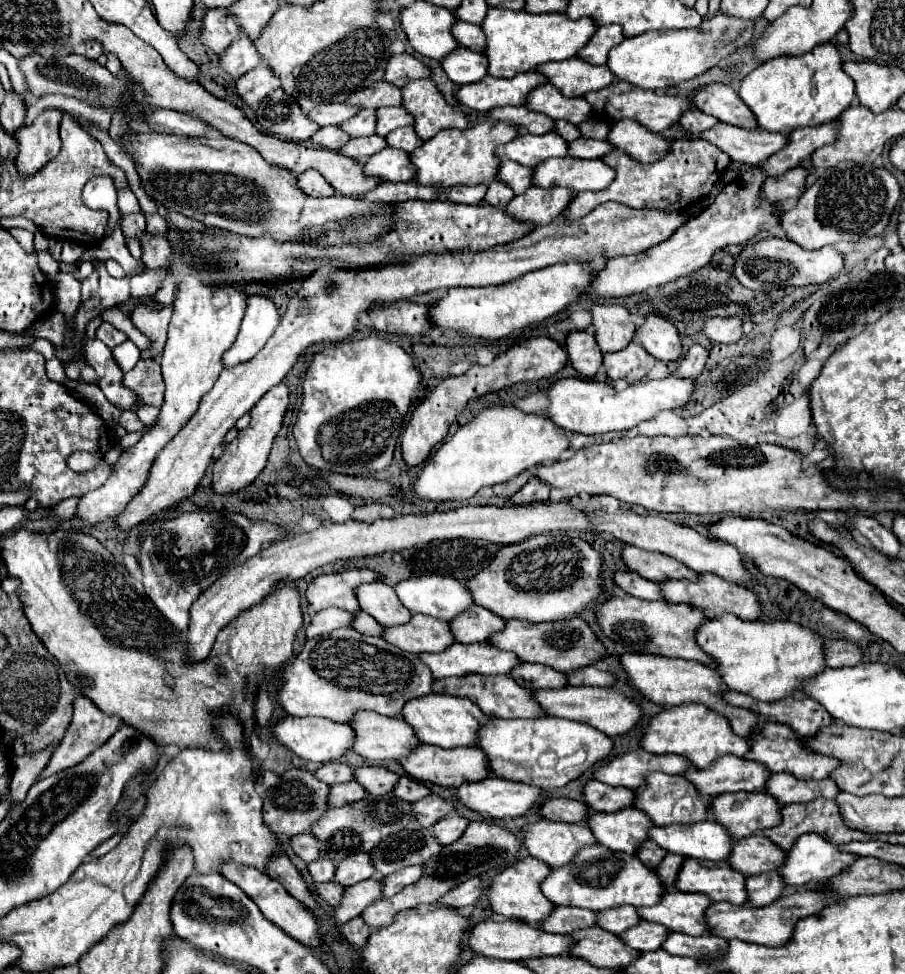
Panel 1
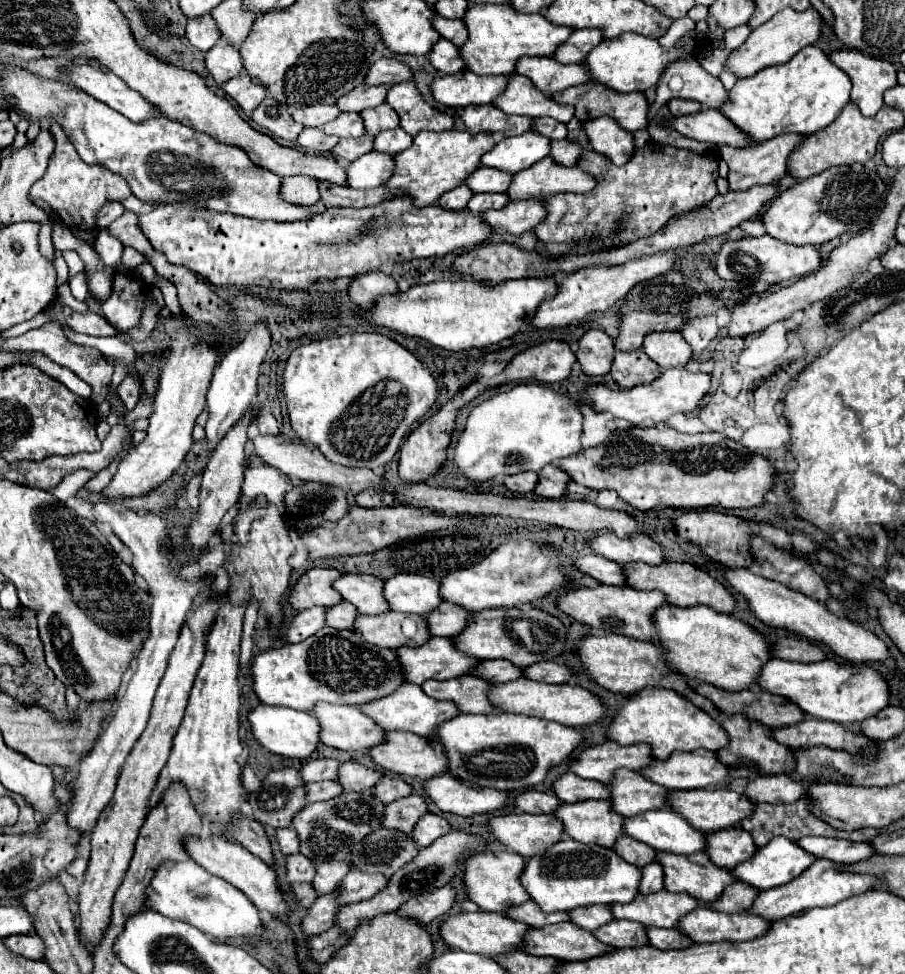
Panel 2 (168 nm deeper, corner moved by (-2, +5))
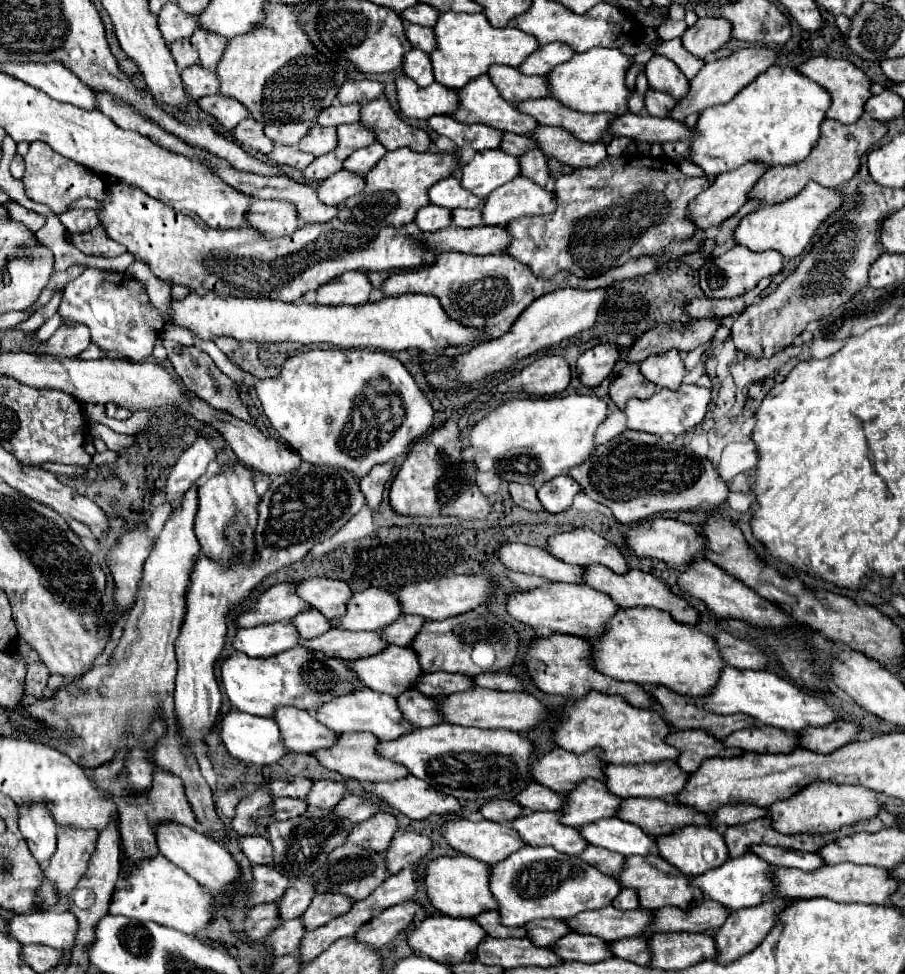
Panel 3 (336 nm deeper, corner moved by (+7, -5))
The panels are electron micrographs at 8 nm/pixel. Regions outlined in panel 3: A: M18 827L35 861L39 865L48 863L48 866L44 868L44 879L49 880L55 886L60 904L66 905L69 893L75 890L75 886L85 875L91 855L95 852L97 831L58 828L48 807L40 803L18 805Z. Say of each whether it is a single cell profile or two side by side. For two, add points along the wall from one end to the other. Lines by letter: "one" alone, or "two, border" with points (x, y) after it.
A: two, border (58, 828), (55, 833), (55, 850), (48, 862)

